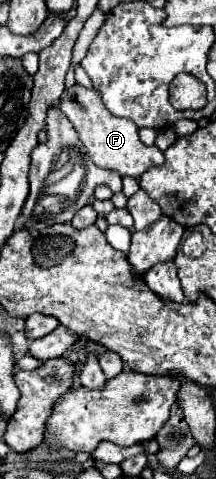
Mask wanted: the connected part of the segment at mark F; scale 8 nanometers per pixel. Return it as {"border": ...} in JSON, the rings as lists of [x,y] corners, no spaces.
{"border":[[[74,83],[62,93],[58,107],[66,115],[66,119],[74,125],[90,159],[102,169],[116,169],[122,177],[130,175],[138,179],[146,169],[164,163],[164,155],[156,145],[148,147],[140,141],[138,127],[134,121],[118,119],[112,113],[108,113],[100,91],[96,91],[94,87],[82,87],[80,83]]]}

